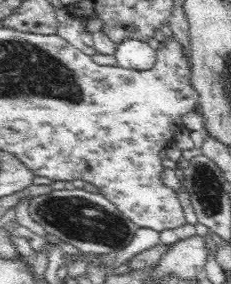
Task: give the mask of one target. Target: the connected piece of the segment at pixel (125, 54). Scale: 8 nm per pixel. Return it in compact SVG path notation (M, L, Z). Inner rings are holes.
M121 38L117 42L114 56L119 66L131 70L151 70L153 62L157 62L157 50L151 48L146 40Z

